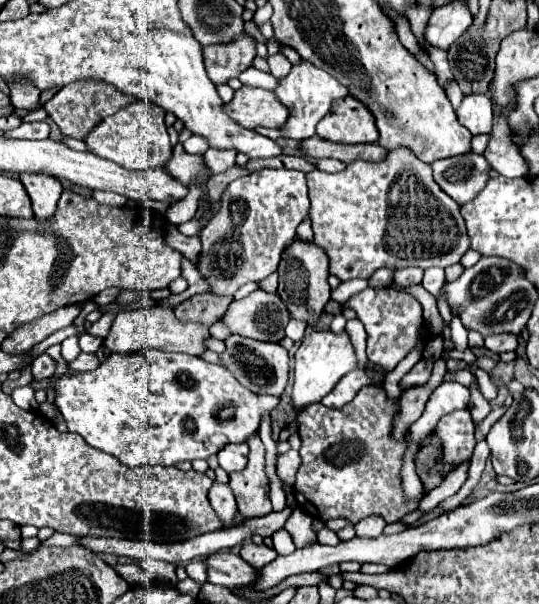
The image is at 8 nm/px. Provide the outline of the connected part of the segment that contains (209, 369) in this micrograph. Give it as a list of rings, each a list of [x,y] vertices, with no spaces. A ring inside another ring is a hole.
[[[145,349],[139,353],[113,353],[97,369],[85,373],[63,373],[57,379],[29,383],[33,389],[53,389],[67,429],[81,435],[91,447],[117,457],[127,467],[175,465],[179,461],[207,459],[227,443],[245,443],[259,431],[263,413],[271,413],[279,397],[247,391],[221,365],[207,363],[195,355]]]

